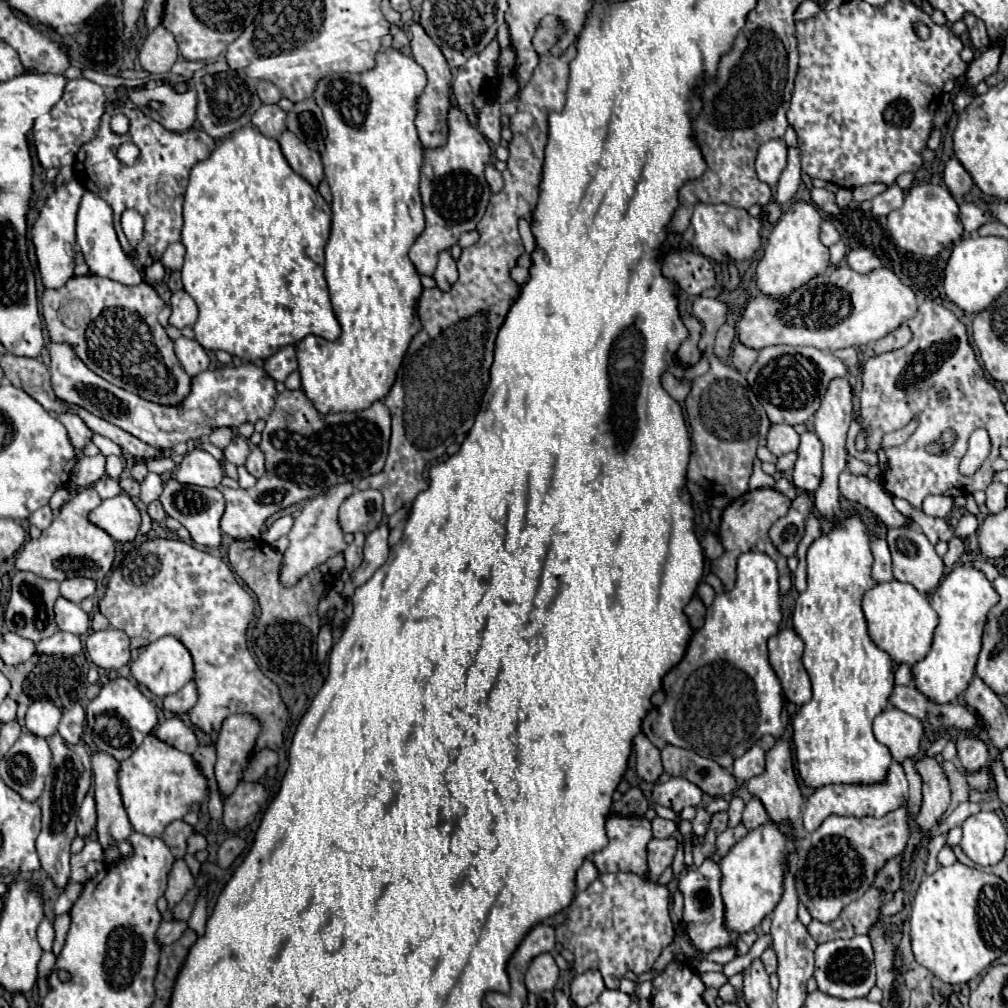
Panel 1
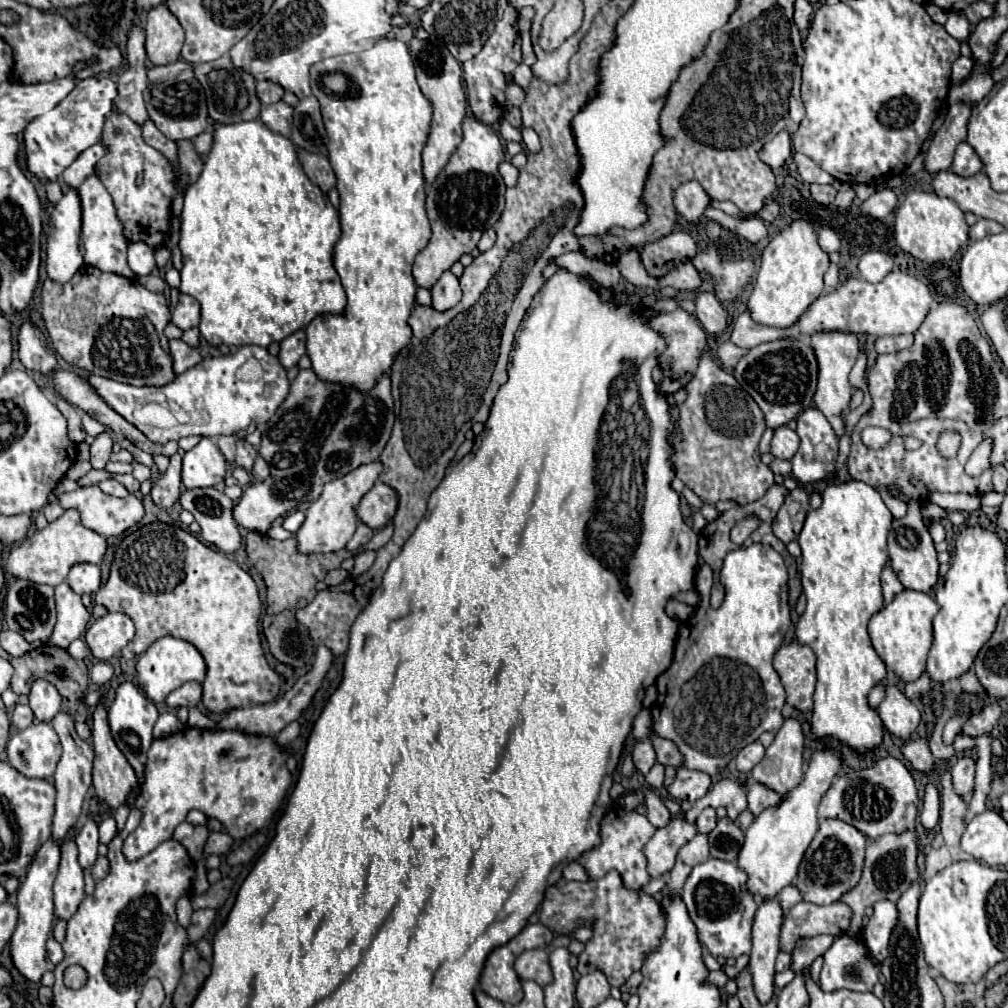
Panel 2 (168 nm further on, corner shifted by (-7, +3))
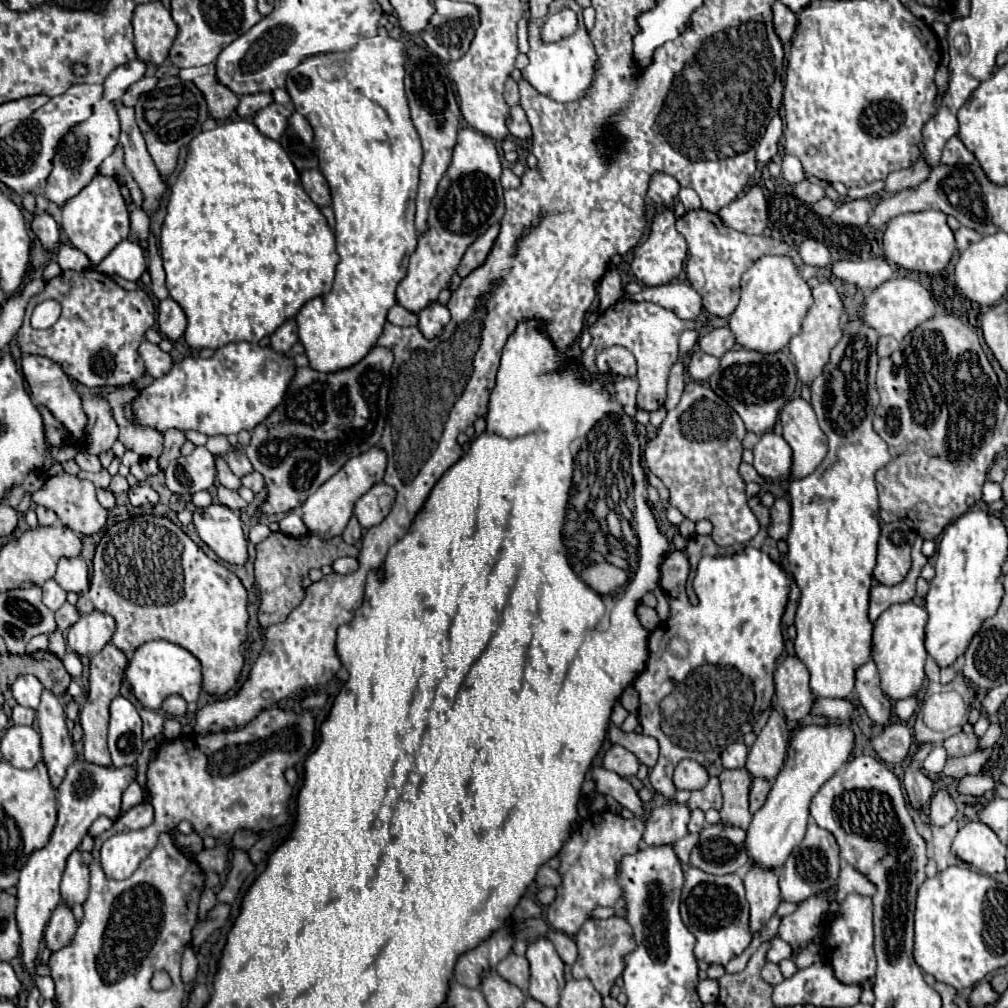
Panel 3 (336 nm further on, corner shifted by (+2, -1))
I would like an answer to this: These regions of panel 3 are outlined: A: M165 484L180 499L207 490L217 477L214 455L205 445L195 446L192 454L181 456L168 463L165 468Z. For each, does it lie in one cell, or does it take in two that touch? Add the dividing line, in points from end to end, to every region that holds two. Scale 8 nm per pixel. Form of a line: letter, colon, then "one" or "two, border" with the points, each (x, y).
A: one

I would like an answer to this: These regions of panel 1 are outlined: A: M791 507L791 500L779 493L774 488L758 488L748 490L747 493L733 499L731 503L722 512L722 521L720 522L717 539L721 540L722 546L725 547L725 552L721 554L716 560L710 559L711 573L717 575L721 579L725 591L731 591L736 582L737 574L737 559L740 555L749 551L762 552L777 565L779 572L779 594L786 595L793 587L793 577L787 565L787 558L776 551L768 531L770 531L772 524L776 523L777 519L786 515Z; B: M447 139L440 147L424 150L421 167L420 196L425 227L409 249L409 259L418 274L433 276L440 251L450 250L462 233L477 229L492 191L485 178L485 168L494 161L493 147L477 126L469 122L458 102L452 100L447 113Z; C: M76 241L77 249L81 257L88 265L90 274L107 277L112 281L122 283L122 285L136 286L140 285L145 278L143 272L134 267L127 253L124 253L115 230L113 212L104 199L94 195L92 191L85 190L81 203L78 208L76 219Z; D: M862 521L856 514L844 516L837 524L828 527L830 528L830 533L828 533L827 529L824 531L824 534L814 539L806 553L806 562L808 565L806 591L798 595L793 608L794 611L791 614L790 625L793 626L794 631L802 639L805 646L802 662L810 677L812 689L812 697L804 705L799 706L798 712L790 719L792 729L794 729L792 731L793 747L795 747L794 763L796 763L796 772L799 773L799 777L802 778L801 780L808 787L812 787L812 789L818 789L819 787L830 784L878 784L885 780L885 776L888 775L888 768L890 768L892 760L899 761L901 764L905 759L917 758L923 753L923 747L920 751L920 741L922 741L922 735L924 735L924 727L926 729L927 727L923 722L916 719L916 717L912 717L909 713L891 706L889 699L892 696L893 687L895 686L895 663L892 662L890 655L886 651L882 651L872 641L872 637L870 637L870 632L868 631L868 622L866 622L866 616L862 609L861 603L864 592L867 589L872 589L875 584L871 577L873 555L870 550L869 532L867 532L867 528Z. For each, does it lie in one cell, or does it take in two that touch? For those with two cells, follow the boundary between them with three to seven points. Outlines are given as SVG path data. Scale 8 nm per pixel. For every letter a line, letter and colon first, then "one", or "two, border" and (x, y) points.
A: one
B: one
C: one
D: two, border (890, 706), (872, 721), (872, 732), (875, 738), (887, 748), (893, 759)

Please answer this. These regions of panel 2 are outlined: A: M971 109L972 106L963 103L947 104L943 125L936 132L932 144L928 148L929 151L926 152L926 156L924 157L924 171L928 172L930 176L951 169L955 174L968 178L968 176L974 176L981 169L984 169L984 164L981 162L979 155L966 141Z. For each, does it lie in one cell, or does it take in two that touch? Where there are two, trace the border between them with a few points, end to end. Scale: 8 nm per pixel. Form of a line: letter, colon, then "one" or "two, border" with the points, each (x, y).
A: two, border (965, 141), (961, 141), (954, 149), (950, 168)

